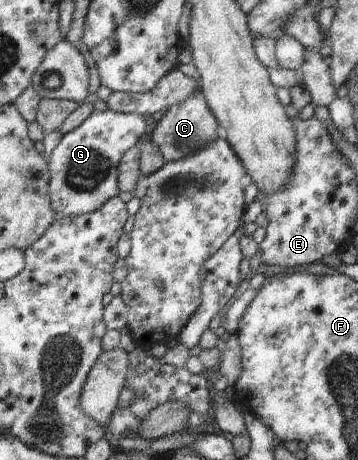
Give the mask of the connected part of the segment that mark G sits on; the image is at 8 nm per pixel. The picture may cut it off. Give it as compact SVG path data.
M107 107L103 112L95 111L94 115L88 117L78 129L64 134L62 143L54 149L48 164L51 170L51 184L48 185L48 193L51 194L52 206L55 207L56 213L66 217L86 215L95 212L114 199L121 190L119 165L128 151L141 144L142 135L148 131L146 127L148 125L146 125L145 116L117 112Z

